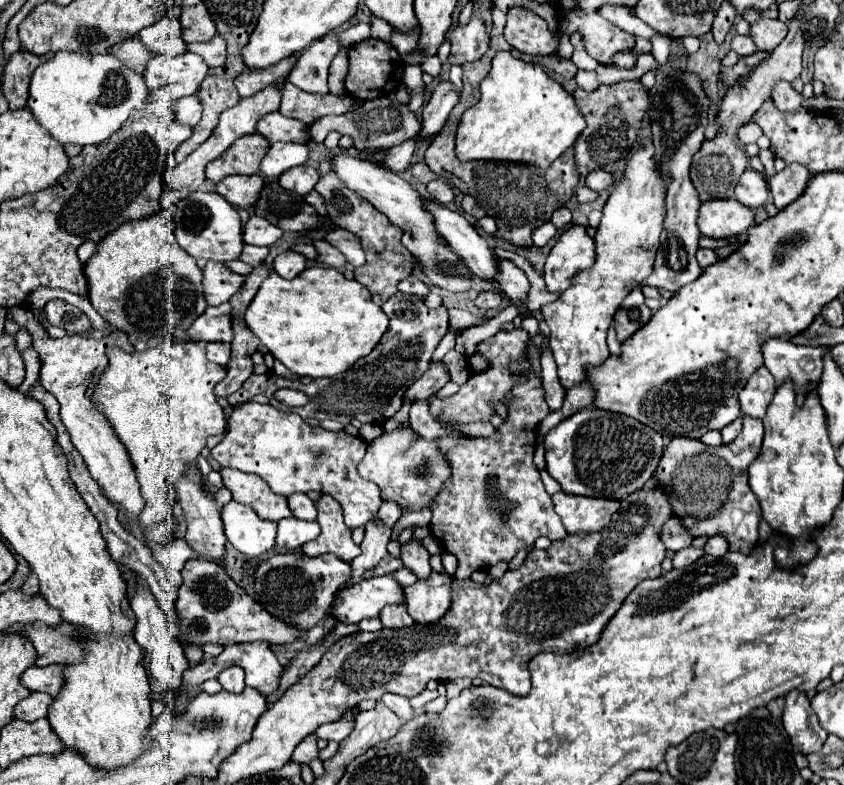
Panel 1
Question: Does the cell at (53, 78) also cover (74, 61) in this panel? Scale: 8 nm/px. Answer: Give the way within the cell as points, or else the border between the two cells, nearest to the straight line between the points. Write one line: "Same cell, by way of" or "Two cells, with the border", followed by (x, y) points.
Same cell, by way of (50, 76)

